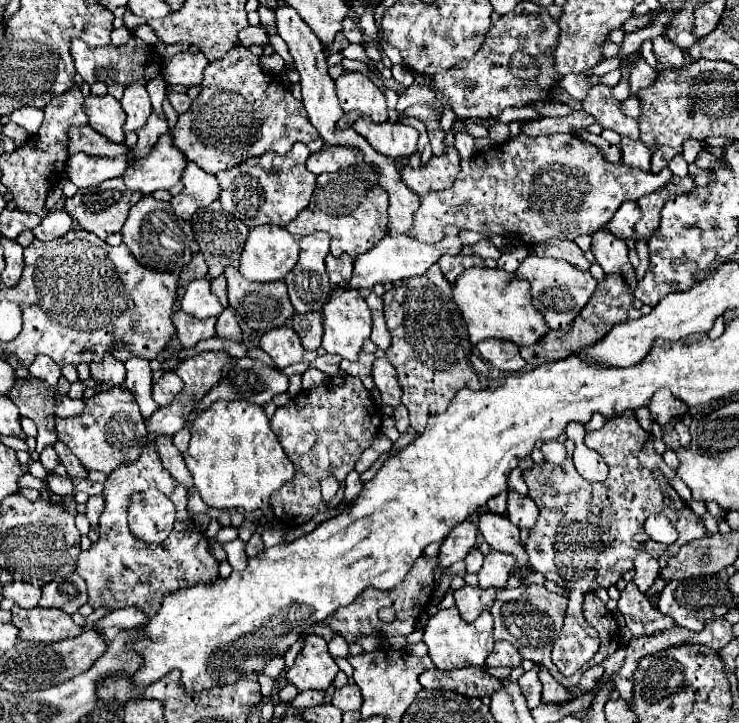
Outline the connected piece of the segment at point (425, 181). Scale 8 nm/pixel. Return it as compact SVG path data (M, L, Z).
M446 148L442 156L432 156L426 168L402 168L404 184L418 196L432 190L446 190L460 172L460 156L456 148Z

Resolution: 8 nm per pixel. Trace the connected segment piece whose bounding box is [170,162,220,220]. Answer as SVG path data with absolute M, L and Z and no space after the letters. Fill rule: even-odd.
M188 162L182 176L182 184L184 184L184 190L178 196L174 196L170 204L174 212L184 220L190 220L196 210L210 206L220 194L220 184L216 176L204 172L194 162Z

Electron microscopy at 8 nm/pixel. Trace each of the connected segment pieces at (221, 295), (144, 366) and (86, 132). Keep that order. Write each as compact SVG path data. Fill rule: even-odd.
M224 276L214 278L210 284L212 284L212 292L214 292L216 298L220 300L220 304L226 308L226 306L228 306L228 298L226 298L226 278L224 278Z
M132 356L126 360L126 388L134 394L140 414L148 422L160 406L152 400L152 368L146 358Z
M72 126L68 128L68 154L72 156L76 152L84 152L90 156L120 156L128 154L128 148L124 144L114 144L106 140L90 126Z

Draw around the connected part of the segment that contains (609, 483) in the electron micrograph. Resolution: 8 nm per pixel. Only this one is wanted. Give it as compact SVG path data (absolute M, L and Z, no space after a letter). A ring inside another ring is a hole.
M634 412L608 420L602 430L588 432L584 442L604 456L604 462L610 468L604 482L588 482L576 472L572 464L572 440L566 440L568 456L564 464L556 466L542 462L526 470L530 498L540 508L538 522L530 528L530 536L526 540L530 566L534 572L544 574L546 580L568 590L564 626L552 648L552 662L564 676L572 676L598 652L598 632L594 632L594 628L590 628L582 618L584 596L598 588L610 588L624 572L632 570L632 554L646 550L648 544L648 534L644 532L646 518L666 510L666 518L672 524L678 524L678 546L706 534L702 518L686 506L676 490L668 482L660 484L652 478L652 470L660 470L666 480L676 472L654 452L652 434L638 424ZM666 496L672 500L670 504L664 504Z

